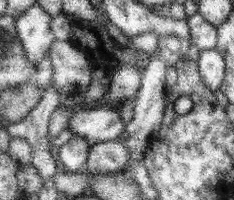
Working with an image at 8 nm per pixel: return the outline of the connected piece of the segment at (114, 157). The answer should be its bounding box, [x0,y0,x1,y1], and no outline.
[86,138,128,175]

